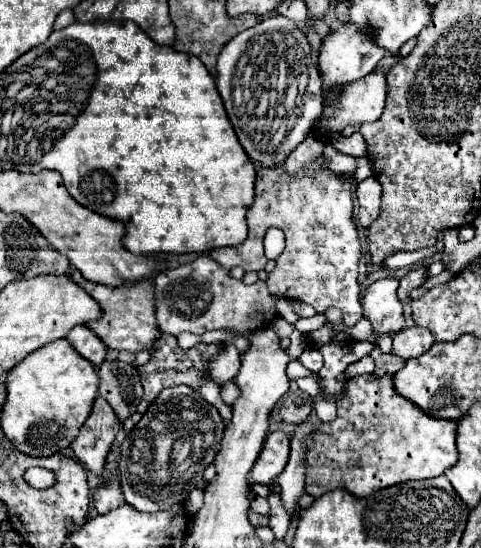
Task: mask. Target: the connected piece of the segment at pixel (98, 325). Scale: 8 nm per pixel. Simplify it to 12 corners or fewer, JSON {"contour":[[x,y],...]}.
{"contour":[[69,275],[103,317],[87,323],[109,349],[155,351],[155,287],[107,287]]}

